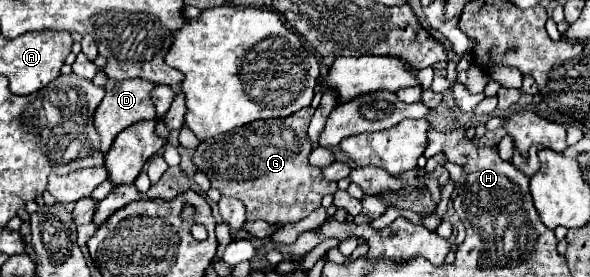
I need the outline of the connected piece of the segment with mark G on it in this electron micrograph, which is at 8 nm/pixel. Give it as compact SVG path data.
M308 106L288 118L256 120L236 132L216 136L216 140L204 140L194 150L192 162L210 178L212 188L218 188L222 196L244 202L248 220L294 224L320 208L326 194L338 190L336 182L322 178L322 168L308 162L308 156L314 150L308 138L308 124L314 110L314 106Z

